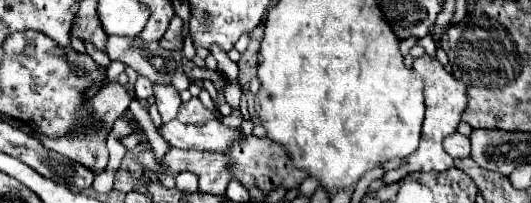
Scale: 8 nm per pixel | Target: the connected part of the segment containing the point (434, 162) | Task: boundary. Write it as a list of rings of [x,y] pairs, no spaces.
[[[420,56],[414,60],[414,70],[424,78],[426,88],[424,88],[424,96],[426,96],[426,118],[422,124],[422,138],[420,138],[420,146],[414,154],[410,154],[408,158],[404,158],[404,164],[396,170],[390,170],[384,174],[384,184],[394,184],[400,178],[404,178],[406,174],[412,172],[444,172],[448,168],[452,168],[452,158],[444,152],[442,148],[442,138],[446,138],[448,134],[456,132],[456,126],[460,122],[460,116],[466,108],[466,90],[464,84],[458,82],[452,74],[448,74],[444,70],[444,66],[438,62],[438,58],[434,56]]]

